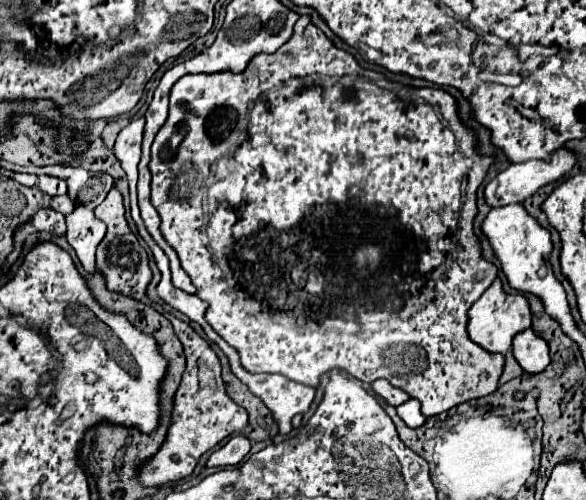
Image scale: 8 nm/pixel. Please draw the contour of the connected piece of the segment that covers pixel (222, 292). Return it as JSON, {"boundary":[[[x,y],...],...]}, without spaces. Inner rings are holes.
{"boundary":[[[301,16],[297,20],[297,32],[281,46],[281,50],[273,54],[259,54],[249,62],[245,74],[195,74],[185,76],[177,86],[171,90],[169,102],[169,118],[165,126],[155,136],[151,148],[151,162],[153,162],[153,182],[151,182],[151,202],[161,212],[161,230],[165,240],[177,250],[183,270],[191,276],[193,284],[197,286],[197,296],[209,302],[207,320],[211,328],[233,348],[237,348],[241,356],[241,364],[245,370],[257,372],[273,372],[283,374],[295,382],[303,382],[309,386],[319,384],[319,376],[333,368],[345,370],[353,378],[361,382],[375,382],[377,378],[389,380],[393,386],[409,392],[423,404],[425,416],[437,416],[447,412],[449,408],[463,404],[467,400],[483,398],[493,394],[499,386],[499,378],[503,374],[503,362],[493,362],[497,354],[489,354],[481,350],[475,342],[471,342],[465,326],[467,326],[467,310],[473,302],[485,292],[493,280],[497,278],[497,268],[491,262],[481,258],[481,248],[477,236],[473,232],[473,218],[477,214],[475,194],[477,186],[483,182],[485,172],[493,158],[483,158],[475,152],[475,134],[467,130],[459,116],[457,116],[457,102],[451,94],[439,88],[409,88],[403,84],[393,84],[385,80],[383,74],[365,70],[357,64],[353,56],[345,50],[333,46],[333,42],[311,24],[309,16]],[[309,76],[323,76],[329,82],[323,86],[307,86],[305,78]],[[229,136],[247,136],[241,140],[241,146],[233,150],[231,156],[223,156],[215,162],[213,178],[215,184],[207,190],[201,184],[191,184],[191,178],[205,178],[205,144],[221,144],[221,140],[229,140]],[[283,234],[295,234],[295,242],[283,244]],[[373,242],[383,248],[385,252],[385,272],[381,272],[375,280],[361,280],[361,294],[359,294],[359,276],[355,272],[351,254],[355,252],[357,244]],[[443,278],[443,296],[435,296],[435,282]]]}

